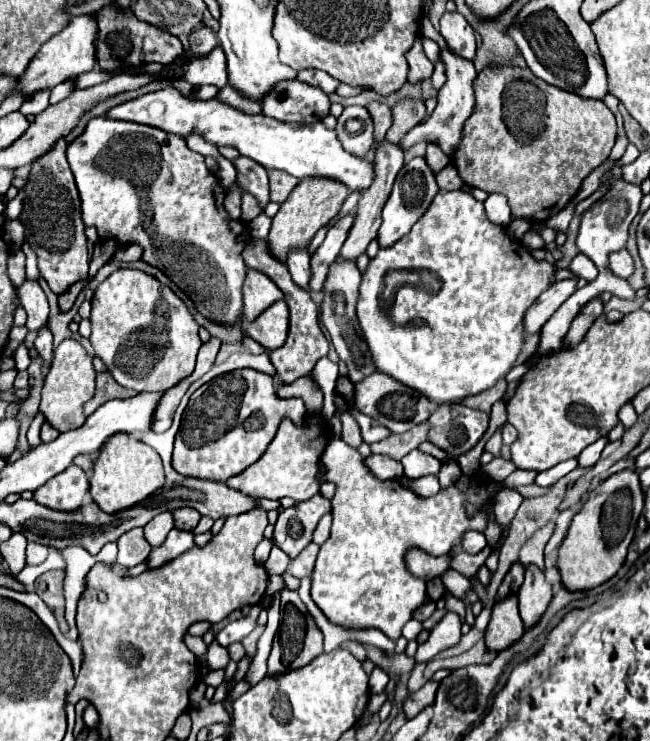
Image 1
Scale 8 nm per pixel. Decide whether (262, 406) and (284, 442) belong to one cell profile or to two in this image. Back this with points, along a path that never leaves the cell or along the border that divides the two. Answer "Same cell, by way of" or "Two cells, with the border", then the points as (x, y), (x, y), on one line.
Two cells, with the border (252, 465), (266, 452), (271, 441), (275, 438), (276, 426), (279, 426), (283, 419), (290, 419), (294, 424), (304, 425), (307, 415)

